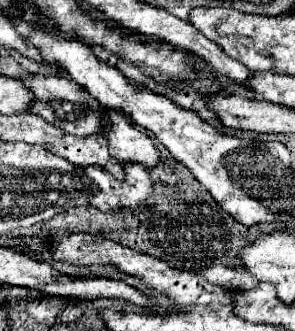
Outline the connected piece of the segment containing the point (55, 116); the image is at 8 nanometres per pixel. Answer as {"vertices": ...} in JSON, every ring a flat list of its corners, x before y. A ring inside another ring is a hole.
{"vertices":[[44,75,24,77,22,81,36,95,36,103,30,109,32,113,44,117,48,123,60,127,64,133,72,133,80,137,104,133,104,127,100,127,100,111,104,111,104,107,78,83,64,77,44,77]]}

